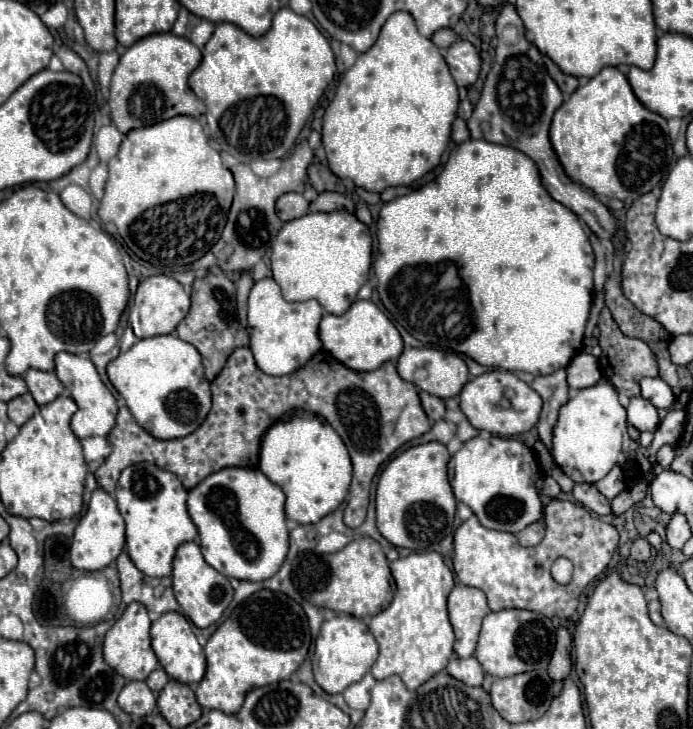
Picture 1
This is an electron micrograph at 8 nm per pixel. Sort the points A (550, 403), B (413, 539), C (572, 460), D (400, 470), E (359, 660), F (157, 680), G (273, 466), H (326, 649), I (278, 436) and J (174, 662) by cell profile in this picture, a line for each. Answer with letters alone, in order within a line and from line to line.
A
B D
C
E H
F
G I
J

